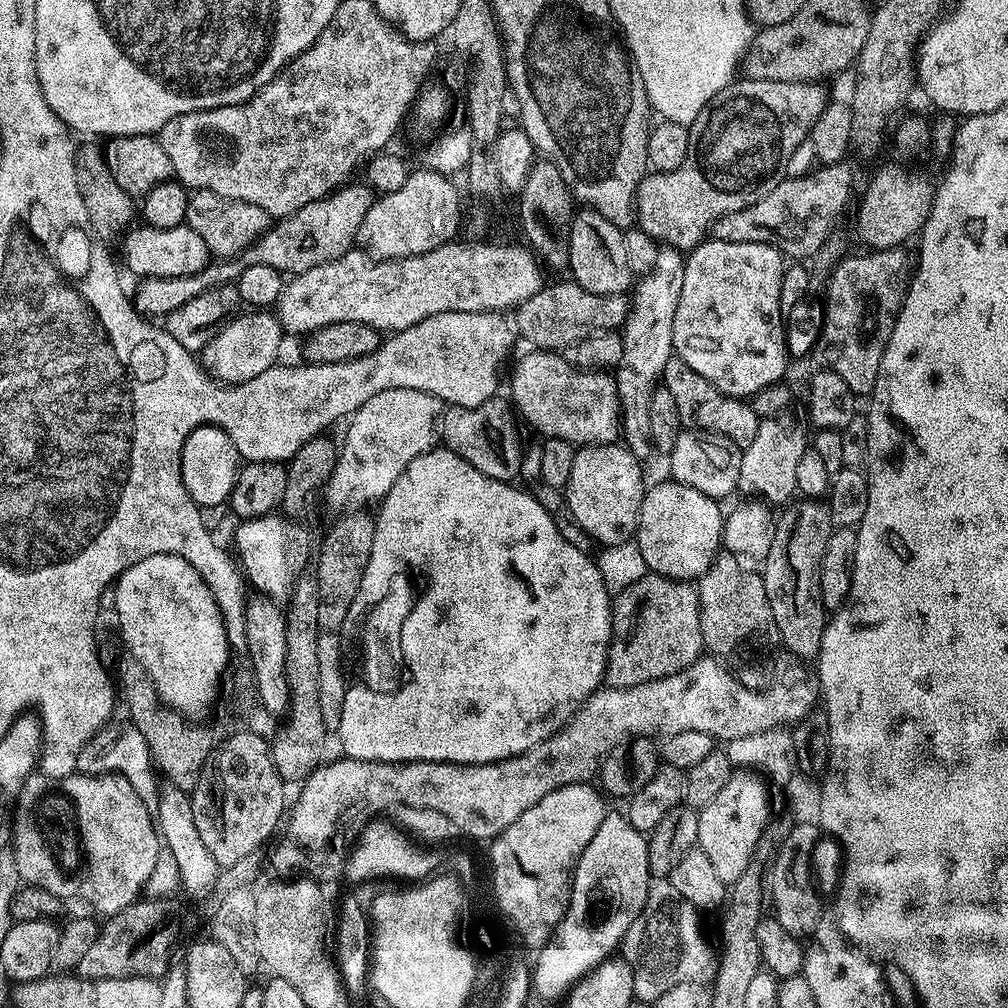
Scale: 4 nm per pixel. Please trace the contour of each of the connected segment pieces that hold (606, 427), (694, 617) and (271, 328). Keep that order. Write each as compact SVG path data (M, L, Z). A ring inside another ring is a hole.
M530 350L514 368L510 388L519 412L546 438L570 441L574 446L615 443L620 436L619 404L615 379L604 372L573 367L559 353Z
M647 574L634 582L612 602L612 643L608 645L608 669L604 672L604 684L609 688L633 688L658 678L666 678L686 670L705 651L700 617L700 593L691 583L672 580L669 576Z
M248 310L245 316L233 315L232 319L210 338L202 353L202 367L209 376L226 384L241 384L258 378L277 363L282 329L279 319L268 310Z

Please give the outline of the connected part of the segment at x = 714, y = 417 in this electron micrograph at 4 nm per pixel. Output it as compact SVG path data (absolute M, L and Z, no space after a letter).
M673 355L672 360L666 362L662 386L670 390L670 395L674 397L674 403L678 405L681 425L685 429L721 436L736 444L741 450L748 448L750 442L754 442L754 434L758 434L758 426L762 418L754 411L751 403L739 396L727 396L706 378L702 378L698 370L690 370L690 366L686 366L682 357Z

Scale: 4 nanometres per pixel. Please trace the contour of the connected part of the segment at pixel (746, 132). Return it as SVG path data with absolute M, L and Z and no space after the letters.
M755 78L739 80L723 88L701 112L700 119L691 125L693 142L692 149L686 154L686 162L678 166L678 170L645 175L636 191L639 231L669 249L684 254L691 252L711 233L712 225L720 218L734 214L734 210L746 210L746 206L754 206L754 202L766 198L774 186L785 180L792 155L799 150L803 140L805 143L809 139L814 122L826 103L819 83L787 84Z

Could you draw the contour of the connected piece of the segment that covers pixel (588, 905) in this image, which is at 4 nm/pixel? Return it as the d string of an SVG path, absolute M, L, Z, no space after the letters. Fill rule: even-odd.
M605 811L602 826L598 826L594 838L590 838L586 850L582 850L572 869L568 909L564 911L564 919L556 925L556 931L548 943L537 951L540 952L536 956L537 964L535 962L531 965L531 991L544 1000L556 1000L564 995L567 997L589 972L595 972L604 960L615 953L612 952L615 948L617 951L621 947L626 930L630 930L634 918L638 918L653 883L645 833L635 829L623 811Z

